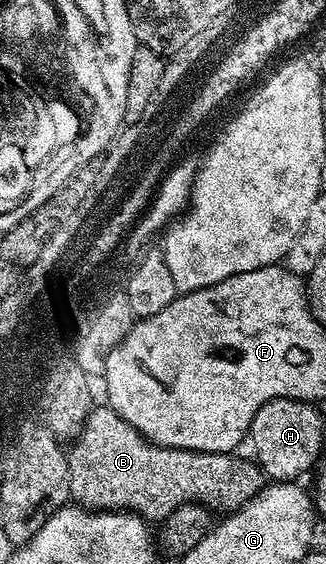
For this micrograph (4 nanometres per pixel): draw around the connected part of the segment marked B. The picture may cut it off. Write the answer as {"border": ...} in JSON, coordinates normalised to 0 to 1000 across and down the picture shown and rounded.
{"border":[[[331,716],[285,722],[261,745],[248,768],[209,791],[212,878],[245,901],[288,906],[380,906],[417,910],[460,927],[503,924],[525,906],[564,895],[626,895],[644,906],[724,906],[742,902],[807,863],[807,840],[773,816],[712,810],[712,801],[613,803],[583,796],[528,796],[472,789],[390,743],[377,743]]]}

